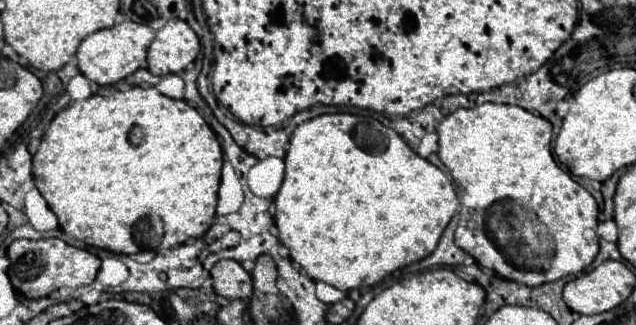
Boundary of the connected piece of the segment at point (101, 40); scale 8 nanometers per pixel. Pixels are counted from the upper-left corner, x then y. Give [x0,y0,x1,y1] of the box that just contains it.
[74,19,154,85]

